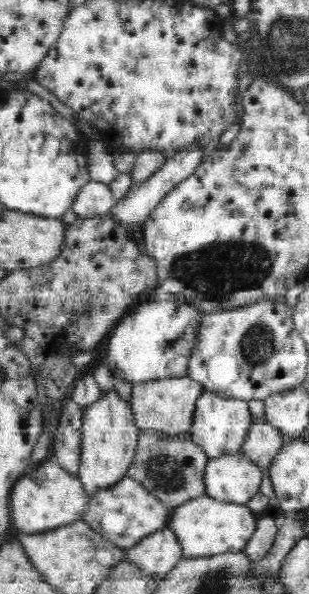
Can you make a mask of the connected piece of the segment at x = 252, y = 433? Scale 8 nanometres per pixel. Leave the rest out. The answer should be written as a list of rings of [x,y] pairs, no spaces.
[[[253,423],[248,429],[247,438],[241,453],[260,468],[269,468],[278,450],[286,441],[280,429],[270,423]]]

